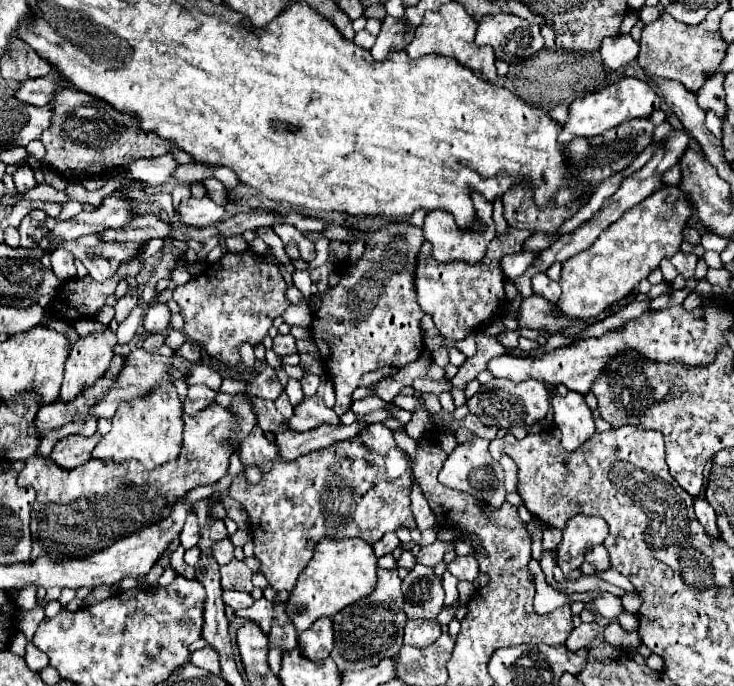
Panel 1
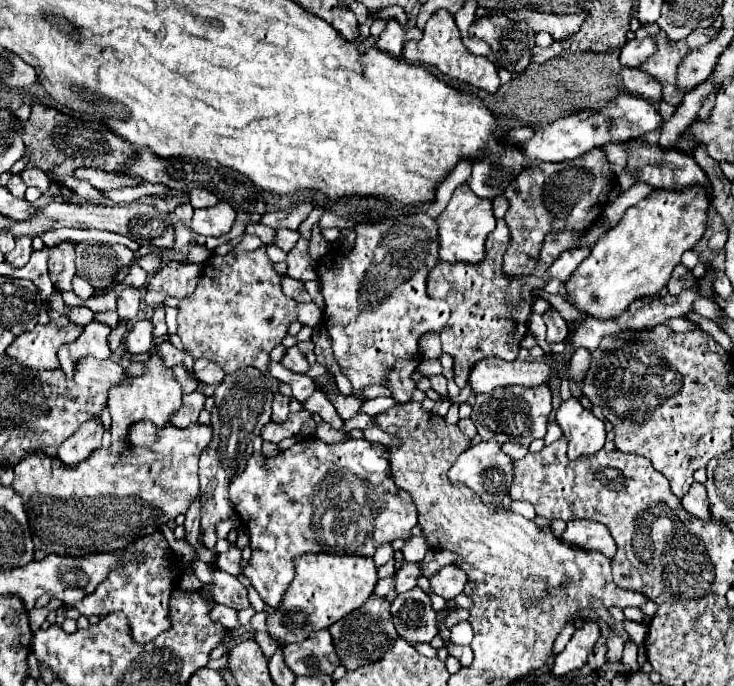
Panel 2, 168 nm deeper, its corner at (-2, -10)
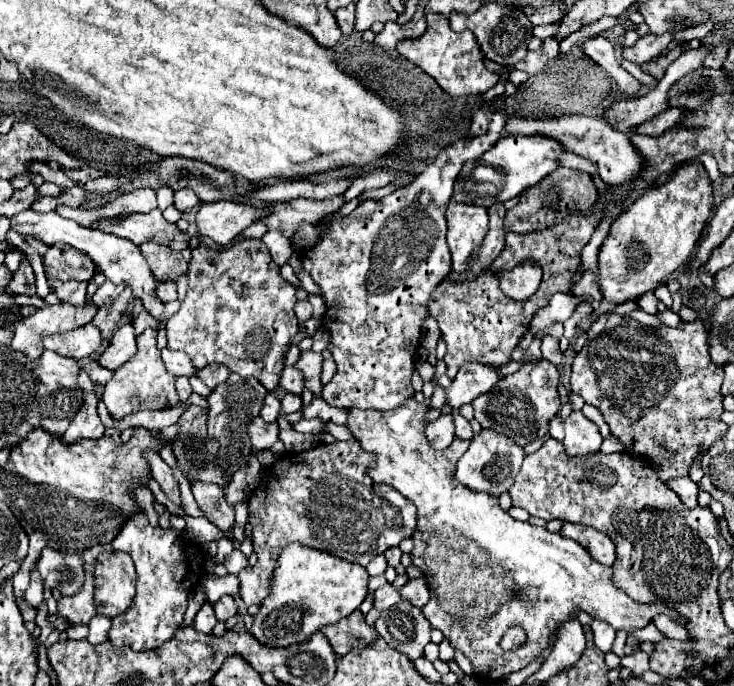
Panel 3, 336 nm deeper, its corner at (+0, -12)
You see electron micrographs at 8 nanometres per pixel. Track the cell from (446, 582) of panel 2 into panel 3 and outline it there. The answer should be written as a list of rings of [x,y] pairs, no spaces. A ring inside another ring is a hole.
[[[425,576],[409,580],[403,588],[401,588],[401,598],[411,600],[411,604],[415,604],[417,608],[423,608],[429,600],[431,600],[431,590],[429,584],[425,580]]]

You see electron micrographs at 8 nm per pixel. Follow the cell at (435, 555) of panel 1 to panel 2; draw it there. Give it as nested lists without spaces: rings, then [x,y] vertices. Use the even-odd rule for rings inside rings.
[[[405,562],[403,568],[395,574],[395,592],[401,594],[417,584],[417,578],[421,576],[419,564],[417,562]]]

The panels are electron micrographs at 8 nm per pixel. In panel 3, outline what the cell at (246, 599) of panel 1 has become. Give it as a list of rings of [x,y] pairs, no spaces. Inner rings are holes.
[[[205,604],[199,612],[197,612],[197,616],[195,616],[195,628],[199,628],[199,632],[211,632],[213,630],[213,626],[217,624],[217,618],[215,618],[215,612],[213,612],[213,606],[211,604]]]

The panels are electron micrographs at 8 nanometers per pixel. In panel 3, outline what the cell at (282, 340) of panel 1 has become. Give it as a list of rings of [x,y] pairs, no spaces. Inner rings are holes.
[[[303,352],[295,364],[295,368],[303,374],[305,378],[305,386],[317,396],[321,398],[321,390],[323,390],[323,384],[319,380],[321,376],[321,362],[323,362],[323,356],[317,354],[317,352]]]

